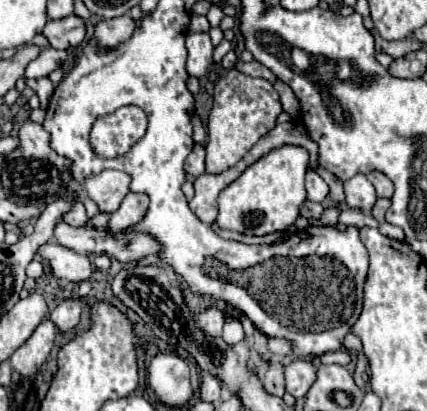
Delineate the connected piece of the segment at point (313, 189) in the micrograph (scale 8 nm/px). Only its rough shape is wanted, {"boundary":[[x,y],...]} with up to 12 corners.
{"boundary":[[314,170],[306,174],[310,202],[328,196],[328,184]]}

